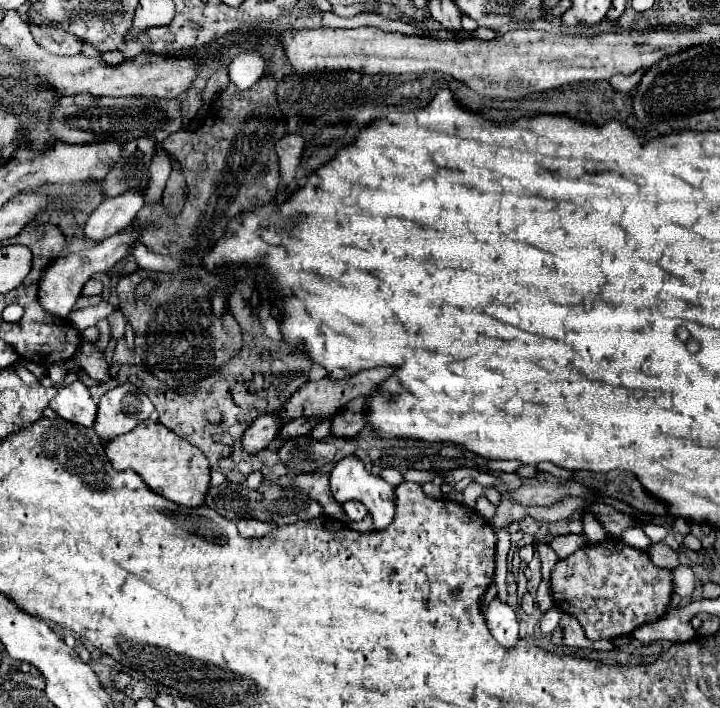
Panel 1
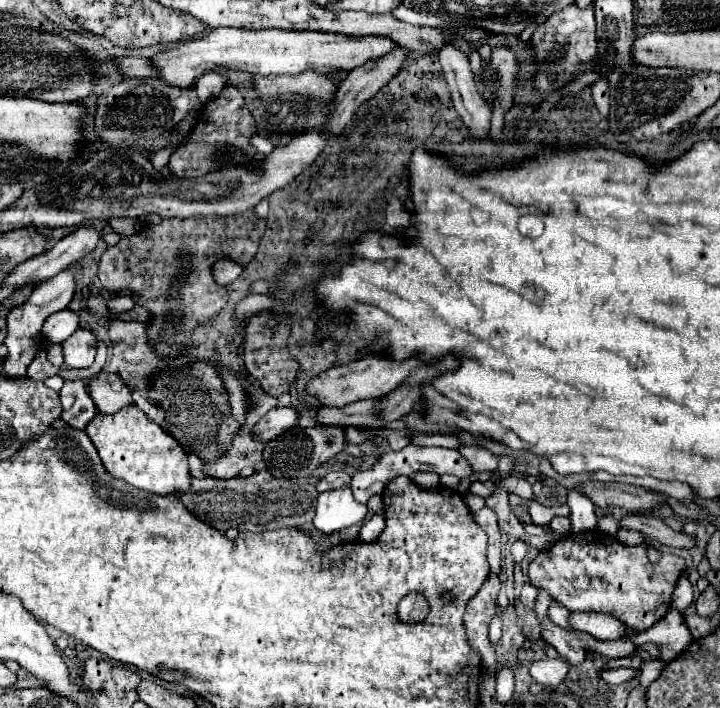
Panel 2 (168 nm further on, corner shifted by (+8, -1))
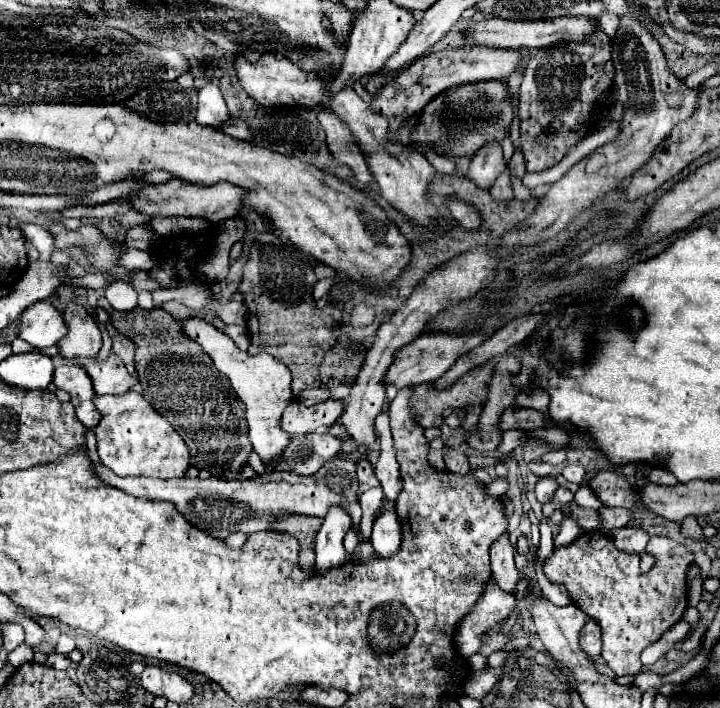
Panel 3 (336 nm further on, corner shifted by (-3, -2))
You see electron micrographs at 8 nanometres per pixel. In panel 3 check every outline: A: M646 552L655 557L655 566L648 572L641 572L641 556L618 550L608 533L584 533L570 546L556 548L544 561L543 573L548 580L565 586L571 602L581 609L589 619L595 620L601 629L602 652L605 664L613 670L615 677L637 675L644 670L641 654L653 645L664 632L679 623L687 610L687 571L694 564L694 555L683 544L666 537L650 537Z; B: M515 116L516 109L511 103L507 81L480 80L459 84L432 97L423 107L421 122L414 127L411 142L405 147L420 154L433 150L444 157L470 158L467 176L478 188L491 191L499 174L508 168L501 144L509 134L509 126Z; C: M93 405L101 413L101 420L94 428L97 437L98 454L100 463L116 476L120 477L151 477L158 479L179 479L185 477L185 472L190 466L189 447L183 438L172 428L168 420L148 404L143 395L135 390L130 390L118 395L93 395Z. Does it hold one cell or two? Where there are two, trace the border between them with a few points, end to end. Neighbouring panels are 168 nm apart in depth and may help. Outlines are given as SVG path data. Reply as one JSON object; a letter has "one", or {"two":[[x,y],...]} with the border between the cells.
{"A":"one","B":{"two":[[500,147],[497,144],[487,144],[479,149],[471,159]]},"C":"one"}

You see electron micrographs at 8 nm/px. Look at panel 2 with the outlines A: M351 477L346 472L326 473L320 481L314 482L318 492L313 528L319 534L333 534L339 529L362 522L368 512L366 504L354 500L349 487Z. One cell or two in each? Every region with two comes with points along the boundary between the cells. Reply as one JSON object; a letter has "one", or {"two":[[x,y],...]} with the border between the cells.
{"A":{"two":[[348,486],[335,487],[318,493]]}}

